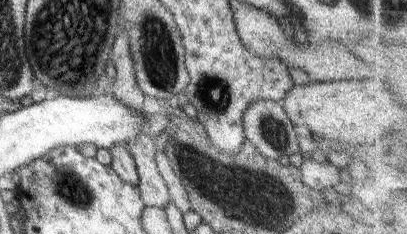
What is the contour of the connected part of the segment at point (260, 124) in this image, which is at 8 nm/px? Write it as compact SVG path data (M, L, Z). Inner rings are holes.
M260 99L250 103L242 113L242 128L245 140L268 160L299 152L297 135L277 101Z

